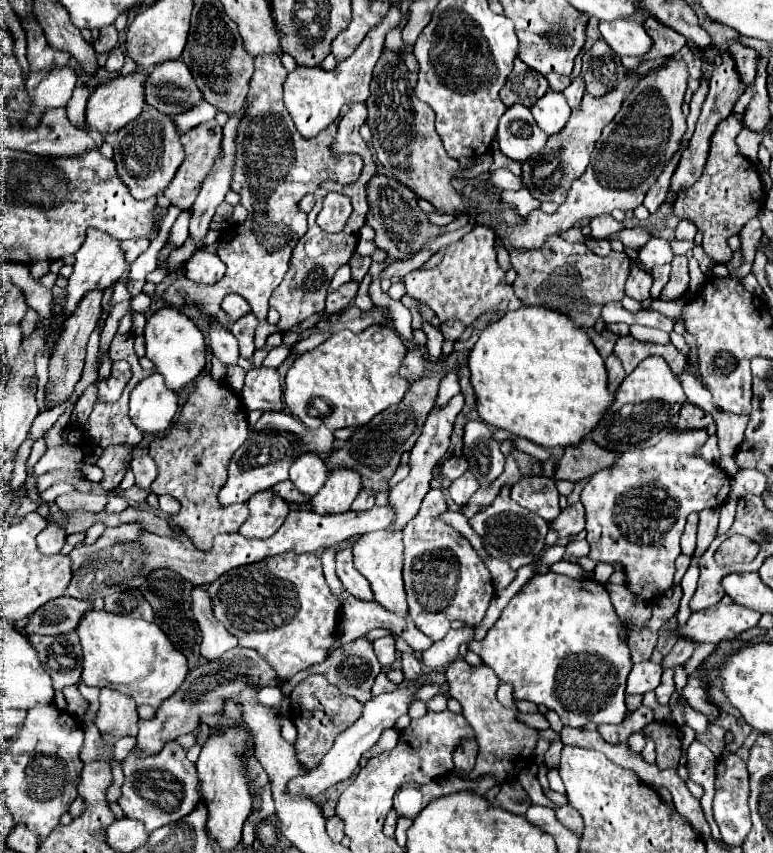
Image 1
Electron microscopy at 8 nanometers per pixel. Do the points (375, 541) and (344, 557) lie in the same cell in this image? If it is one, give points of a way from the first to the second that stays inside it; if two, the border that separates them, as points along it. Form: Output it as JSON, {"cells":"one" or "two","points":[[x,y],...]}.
{"cells":"two","points":[[352,549],[354,568],[370,583],[373,599]]}

